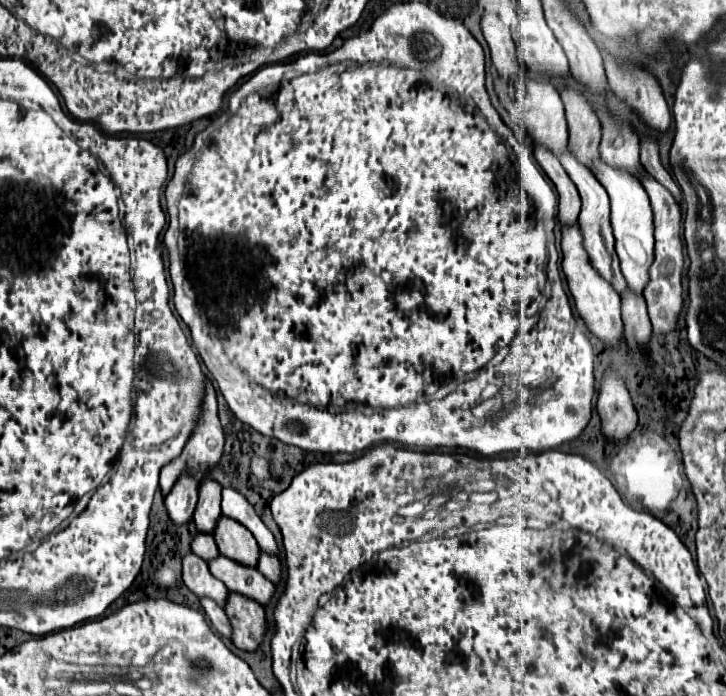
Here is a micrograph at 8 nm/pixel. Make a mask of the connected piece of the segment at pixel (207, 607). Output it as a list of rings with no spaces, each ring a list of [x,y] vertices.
[[[200,598],[200,604],[202,604],[206,616],[210,618],[212,626],[214,626],[224,638],[230,638],[230,622],[228,622],[224,610],[222,610],[212,598]]]

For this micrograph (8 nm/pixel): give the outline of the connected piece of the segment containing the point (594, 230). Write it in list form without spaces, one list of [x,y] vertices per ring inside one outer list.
[[[566,148],[558,156],[558,160],[564,166],[564,170],[568,172],[568,176],[572,178],[572,182],[576,184],[576,188],[580,192],[580,198],[582,198],[582,210],[580,210],[580,216],[578,216],[578,224],[580,224],[580,230],[582,230],[582,236],[584,236],[584,246],[586,246],[586,252],[592,260],[592,266],[596,266],[600,276],[604,276],[616,288],[616,292],[622,292],[626,288],[626,280],[620,272],[620,262],[616,258],[616,250],[614,250],[614,238],[612,238],[612,228],[610,228],[610,200],[608,200],[608,194],[606,194],[604,186],[600,186],[596,176],[592,176],[590,170],[576,160],[576,156],[570,152],[570,148]]]

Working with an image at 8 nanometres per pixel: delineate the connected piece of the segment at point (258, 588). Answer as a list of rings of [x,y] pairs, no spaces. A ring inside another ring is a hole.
[[[216,556],[208,560],[208,568],[212,576],[222,580],[230,592],[238,592],[260,604],[266,604],[274,594],[274,584],[266,580],[266,576],[258,568],[244,566],[226,556]]]

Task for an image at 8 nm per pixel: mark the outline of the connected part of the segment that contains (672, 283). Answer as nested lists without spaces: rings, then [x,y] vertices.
[[[644,168],[640,170],[640,176],[642,176],[642,186],[650,196],[650,204],[654,210],[654,238],[656,238],[654,262],[648,270],[648,284],[644,288],[644,298],[648,304],[648,316],[652,320],[654,332],[660,334],[660,332],[668,332],[676,326],[676,318],[678,318],[678,312],[684,302],[684,296],[682,296],[684,254],[682,254],[682,240],[680,240],[682,212],[680,212],[676,198],[668,190],[664,190],[664,186],[654,176],[650,176]]]

